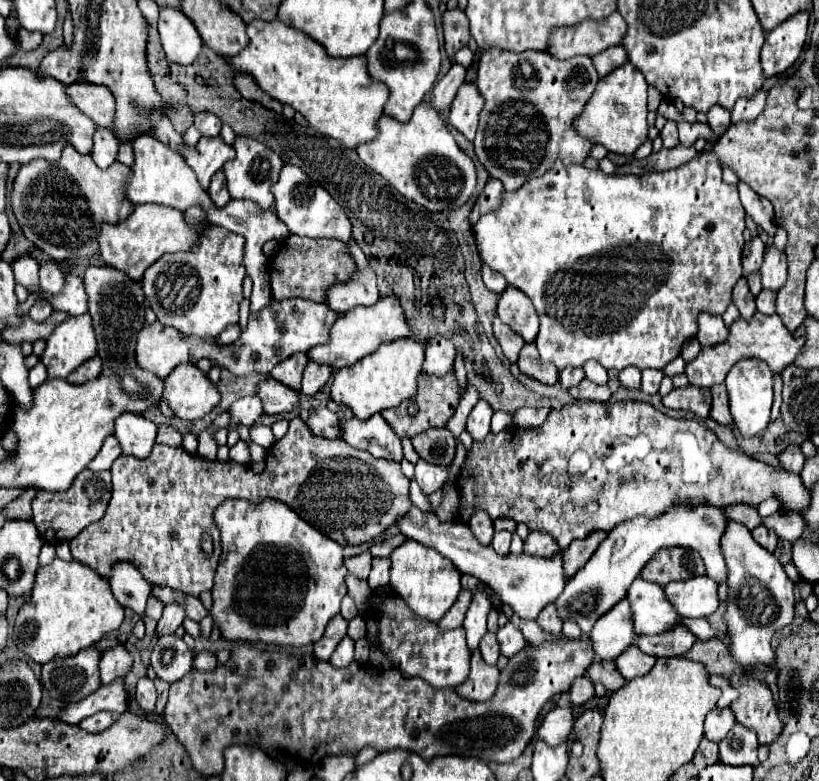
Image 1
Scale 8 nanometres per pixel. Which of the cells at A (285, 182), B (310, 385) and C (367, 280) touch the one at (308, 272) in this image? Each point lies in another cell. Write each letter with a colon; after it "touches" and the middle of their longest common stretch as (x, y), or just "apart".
A: touches (319, 238)
B: apart
C: touches (337, 283)

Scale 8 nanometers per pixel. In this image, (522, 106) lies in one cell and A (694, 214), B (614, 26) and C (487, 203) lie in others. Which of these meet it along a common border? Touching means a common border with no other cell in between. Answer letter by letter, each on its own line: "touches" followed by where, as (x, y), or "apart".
A: touches (544, 173)
B: touches (568, 58)
C: touches (500, 181)

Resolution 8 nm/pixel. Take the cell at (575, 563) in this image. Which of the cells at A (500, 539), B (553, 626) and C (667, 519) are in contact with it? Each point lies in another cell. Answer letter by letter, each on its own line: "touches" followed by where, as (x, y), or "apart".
A: apart
B: apart
C: touches (588, 558)

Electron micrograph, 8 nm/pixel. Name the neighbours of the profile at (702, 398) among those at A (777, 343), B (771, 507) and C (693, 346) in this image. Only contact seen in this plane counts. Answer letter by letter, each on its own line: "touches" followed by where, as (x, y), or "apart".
A: touches (700, 386)
B: apart
C: apart

